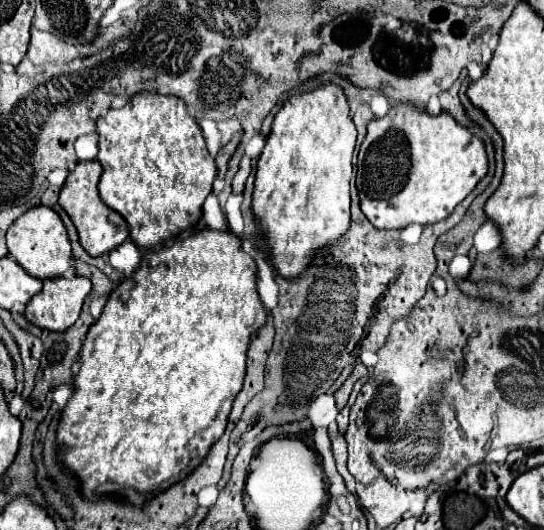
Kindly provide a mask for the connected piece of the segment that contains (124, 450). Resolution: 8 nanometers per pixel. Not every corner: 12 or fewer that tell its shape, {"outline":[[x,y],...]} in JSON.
{"outline":[[230,231],[144,253],[62,467],[144,507],[220,439],[266,321]]}

